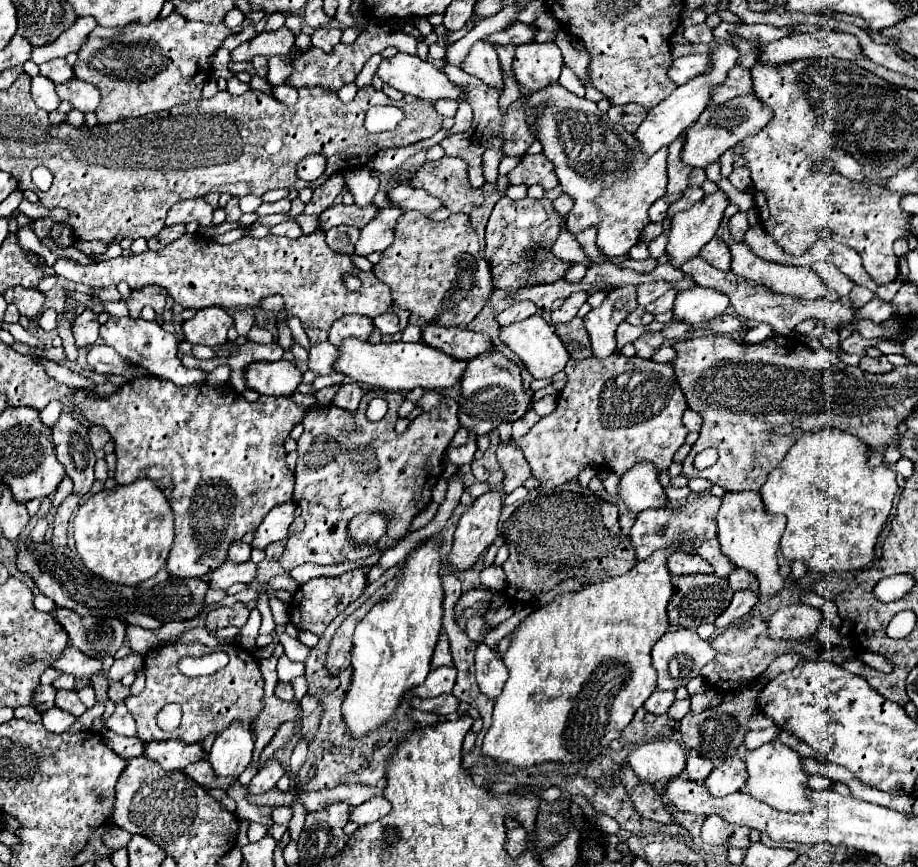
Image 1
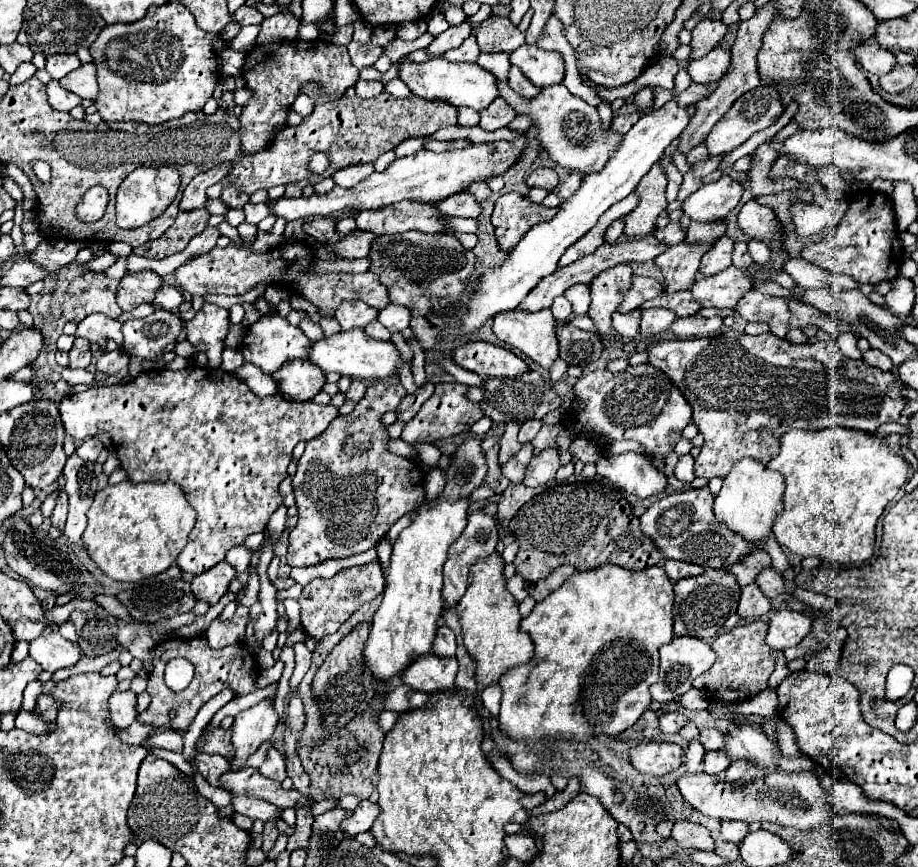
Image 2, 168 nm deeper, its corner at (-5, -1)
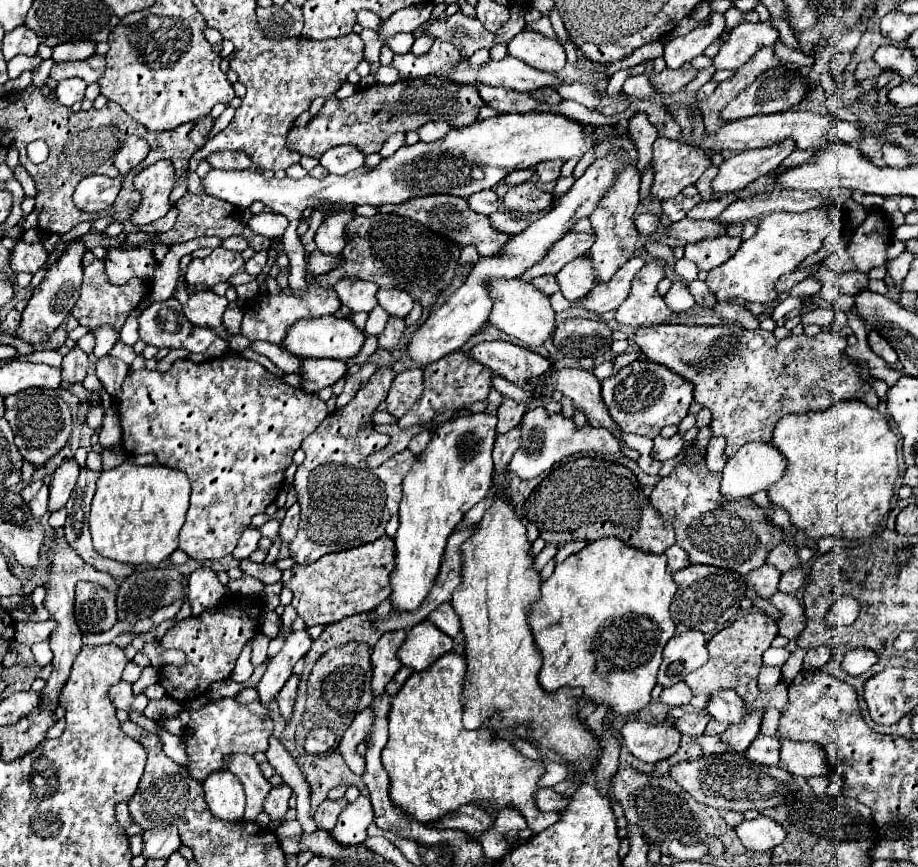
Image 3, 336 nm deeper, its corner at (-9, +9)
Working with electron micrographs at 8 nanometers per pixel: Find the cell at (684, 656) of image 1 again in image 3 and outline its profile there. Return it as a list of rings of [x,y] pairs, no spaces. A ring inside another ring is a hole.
[[[701,631],[675,633],[663,649],[663,663],[657,673],[657,685],[671,687],[687,673],[703,667],[709,659],[707,639]]]

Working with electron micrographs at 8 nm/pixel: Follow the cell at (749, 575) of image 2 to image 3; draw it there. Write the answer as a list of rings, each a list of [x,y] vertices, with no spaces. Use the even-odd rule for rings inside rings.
[[[781,543],[781,545],[777,545],[777,547],[769,553],[769,557],[767,557],[765,563],[773,565],[773,567],[775,567],[777,571],[781,571],[781,573],[785,573],[785,571],[789,571],[789,569],[793,569],[793,567],[799,567],[797,547],[795,547],[795,545]]]

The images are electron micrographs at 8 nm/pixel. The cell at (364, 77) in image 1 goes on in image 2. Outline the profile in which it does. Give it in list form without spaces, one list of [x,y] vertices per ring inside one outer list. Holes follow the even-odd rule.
[[[359,80],[355,86],[356,95],[362,99],[378,96],[384,89],[380,81]]]

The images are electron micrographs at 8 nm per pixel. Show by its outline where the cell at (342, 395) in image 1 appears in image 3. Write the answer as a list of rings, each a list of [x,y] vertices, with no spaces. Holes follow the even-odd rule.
[[[365,363],[355,375],[349,375],[343,393],[337,397],[337,409],[345,407],[345,405],[357,395],[357,391],[369,381],[369,377],[371,377],[375,371],[377,371],[377,365],[375,365],[375,363]]]

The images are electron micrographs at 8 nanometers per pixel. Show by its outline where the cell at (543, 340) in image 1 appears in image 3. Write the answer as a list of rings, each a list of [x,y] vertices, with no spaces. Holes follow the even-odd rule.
[[[505,279],[505,281],[491,281],[491,297],[493,297],[493,309],[489,315],[489,323],[501,329],[503,333],[517,337],[527,347],[541,347],[547,339],[555,333],[555,311],[551,309],[549,297],[541,291],[533,289],[533,285],[521,281],[521,279]]]

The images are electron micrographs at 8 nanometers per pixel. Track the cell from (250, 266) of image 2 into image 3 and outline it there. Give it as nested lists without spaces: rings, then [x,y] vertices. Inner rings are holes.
[[[223,247],[213,249],[211,255],[203,259],[193,259],[185,273],[185,281],[189,285],[205,285],[213,287],[221,281],[229,281],[233,275],[245,271],[245,259],[237,251],[229,251]]]

